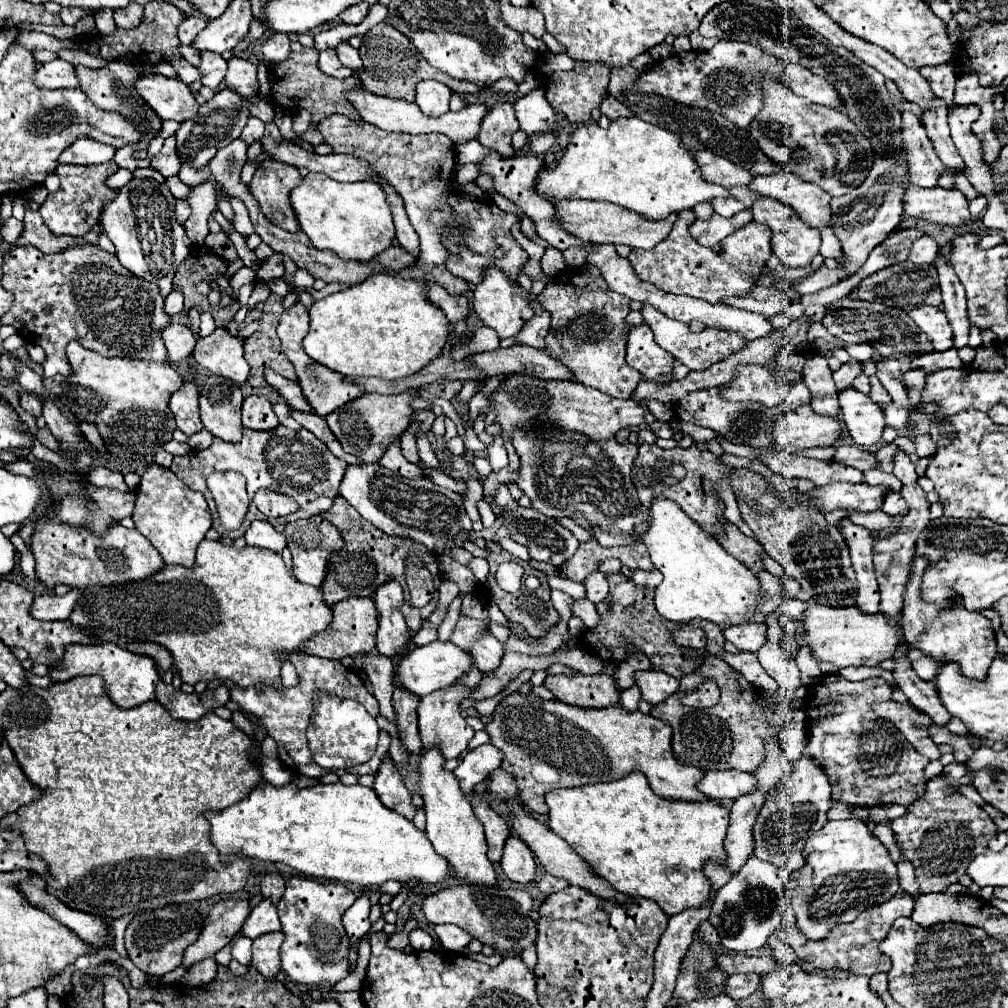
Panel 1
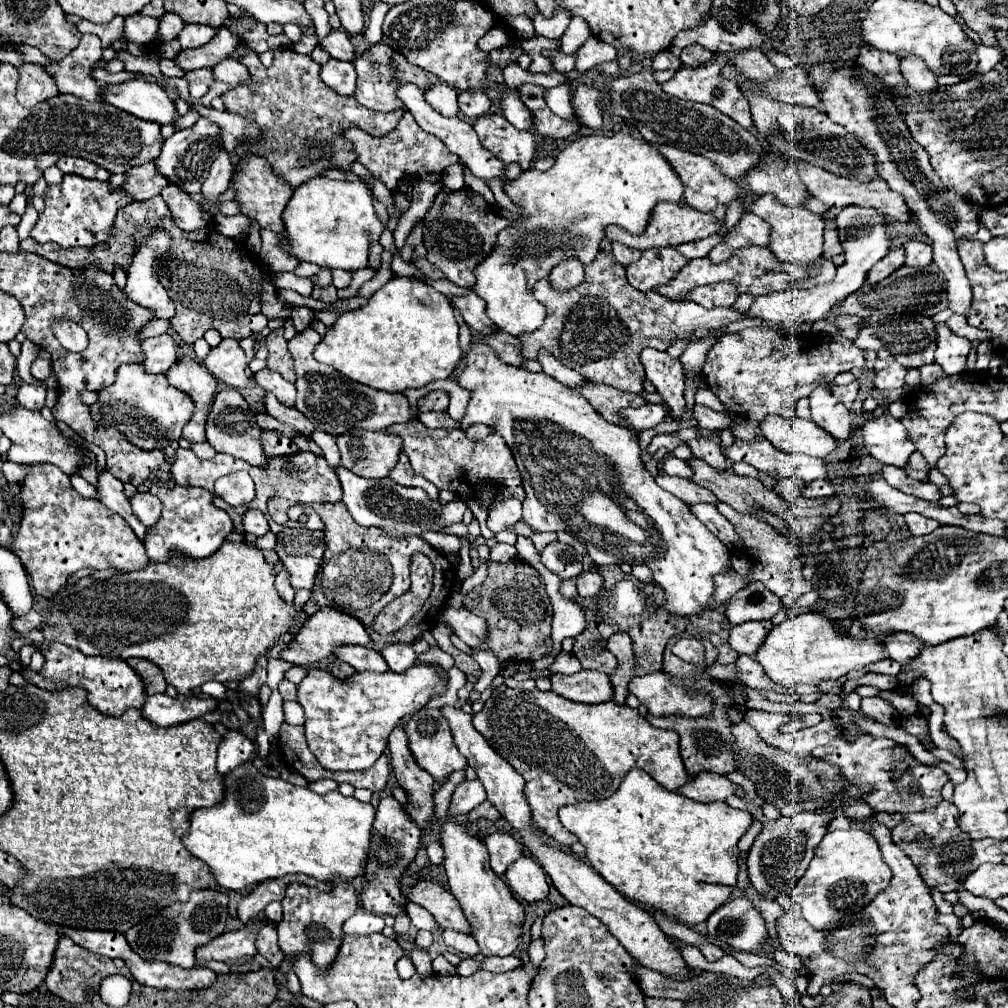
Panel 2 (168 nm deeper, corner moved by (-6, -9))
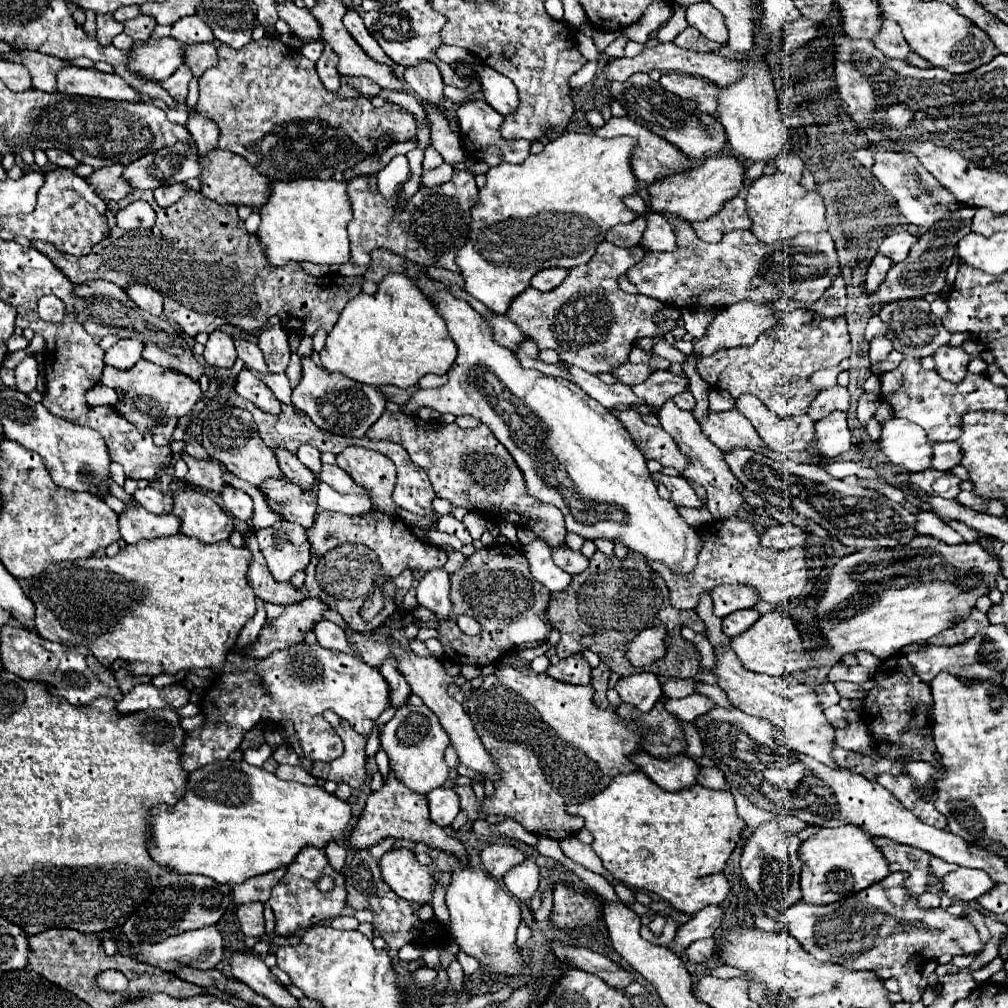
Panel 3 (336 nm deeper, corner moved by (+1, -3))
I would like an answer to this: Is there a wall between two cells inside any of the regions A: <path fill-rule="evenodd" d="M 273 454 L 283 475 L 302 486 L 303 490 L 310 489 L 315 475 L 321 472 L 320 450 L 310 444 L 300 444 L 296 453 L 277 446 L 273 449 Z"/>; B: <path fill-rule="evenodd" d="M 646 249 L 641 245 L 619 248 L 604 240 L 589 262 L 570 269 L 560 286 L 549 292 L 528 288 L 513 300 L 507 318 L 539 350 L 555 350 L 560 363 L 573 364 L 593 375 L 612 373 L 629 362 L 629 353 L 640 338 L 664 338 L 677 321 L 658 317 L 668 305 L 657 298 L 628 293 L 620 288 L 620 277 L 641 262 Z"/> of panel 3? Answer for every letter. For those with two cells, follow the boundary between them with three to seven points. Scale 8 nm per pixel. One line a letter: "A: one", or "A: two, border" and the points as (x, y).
A: two, border (296, 453), (295, 455), (314, 475)
B: one

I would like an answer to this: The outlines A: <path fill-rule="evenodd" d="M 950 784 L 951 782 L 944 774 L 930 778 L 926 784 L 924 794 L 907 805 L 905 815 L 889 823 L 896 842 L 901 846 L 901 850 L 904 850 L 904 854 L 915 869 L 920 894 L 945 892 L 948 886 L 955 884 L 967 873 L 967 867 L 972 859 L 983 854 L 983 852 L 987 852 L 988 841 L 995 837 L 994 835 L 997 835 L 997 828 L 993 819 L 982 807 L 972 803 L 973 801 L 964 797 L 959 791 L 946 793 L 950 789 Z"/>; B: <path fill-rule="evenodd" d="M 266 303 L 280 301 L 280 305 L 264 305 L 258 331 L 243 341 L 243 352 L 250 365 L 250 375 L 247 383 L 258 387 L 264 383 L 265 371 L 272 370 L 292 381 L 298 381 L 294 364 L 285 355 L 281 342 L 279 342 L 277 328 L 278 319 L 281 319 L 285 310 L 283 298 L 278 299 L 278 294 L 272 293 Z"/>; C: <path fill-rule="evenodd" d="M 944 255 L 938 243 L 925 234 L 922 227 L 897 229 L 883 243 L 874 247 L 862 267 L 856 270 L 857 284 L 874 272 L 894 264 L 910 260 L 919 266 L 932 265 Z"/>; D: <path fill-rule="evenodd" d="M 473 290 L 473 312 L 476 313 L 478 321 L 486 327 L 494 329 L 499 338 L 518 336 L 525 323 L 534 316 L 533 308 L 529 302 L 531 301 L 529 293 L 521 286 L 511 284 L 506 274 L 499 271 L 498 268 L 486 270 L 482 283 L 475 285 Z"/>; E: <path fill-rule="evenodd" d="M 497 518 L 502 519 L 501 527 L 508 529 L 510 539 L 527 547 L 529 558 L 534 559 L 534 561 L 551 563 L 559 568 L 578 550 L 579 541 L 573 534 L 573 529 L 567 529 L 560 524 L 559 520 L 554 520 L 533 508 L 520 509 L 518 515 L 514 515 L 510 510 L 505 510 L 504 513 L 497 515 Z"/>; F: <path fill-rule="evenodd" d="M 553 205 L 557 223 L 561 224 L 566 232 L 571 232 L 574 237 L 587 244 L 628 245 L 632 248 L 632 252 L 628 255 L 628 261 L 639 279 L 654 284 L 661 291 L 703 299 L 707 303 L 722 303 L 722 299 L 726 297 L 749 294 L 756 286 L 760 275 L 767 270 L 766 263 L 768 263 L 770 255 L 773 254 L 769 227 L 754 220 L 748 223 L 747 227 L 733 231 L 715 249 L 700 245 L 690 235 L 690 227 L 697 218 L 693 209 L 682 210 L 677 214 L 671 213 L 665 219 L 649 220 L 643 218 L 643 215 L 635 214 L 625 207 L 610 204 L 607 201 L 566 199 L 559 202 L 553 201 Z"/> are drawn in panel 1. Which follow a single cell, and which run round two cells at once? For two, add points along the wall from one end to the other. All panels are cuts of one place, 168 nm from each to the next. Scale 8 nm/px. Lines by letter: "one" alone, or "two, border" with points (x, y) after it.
A: one
B: one
C: two, border (925, 234), (918, 237), (910, 245), (909, 259)
D: one
E: one
F: two, border (677, 214), (673, 225), (664, 239), (650, 248), (632, 248)

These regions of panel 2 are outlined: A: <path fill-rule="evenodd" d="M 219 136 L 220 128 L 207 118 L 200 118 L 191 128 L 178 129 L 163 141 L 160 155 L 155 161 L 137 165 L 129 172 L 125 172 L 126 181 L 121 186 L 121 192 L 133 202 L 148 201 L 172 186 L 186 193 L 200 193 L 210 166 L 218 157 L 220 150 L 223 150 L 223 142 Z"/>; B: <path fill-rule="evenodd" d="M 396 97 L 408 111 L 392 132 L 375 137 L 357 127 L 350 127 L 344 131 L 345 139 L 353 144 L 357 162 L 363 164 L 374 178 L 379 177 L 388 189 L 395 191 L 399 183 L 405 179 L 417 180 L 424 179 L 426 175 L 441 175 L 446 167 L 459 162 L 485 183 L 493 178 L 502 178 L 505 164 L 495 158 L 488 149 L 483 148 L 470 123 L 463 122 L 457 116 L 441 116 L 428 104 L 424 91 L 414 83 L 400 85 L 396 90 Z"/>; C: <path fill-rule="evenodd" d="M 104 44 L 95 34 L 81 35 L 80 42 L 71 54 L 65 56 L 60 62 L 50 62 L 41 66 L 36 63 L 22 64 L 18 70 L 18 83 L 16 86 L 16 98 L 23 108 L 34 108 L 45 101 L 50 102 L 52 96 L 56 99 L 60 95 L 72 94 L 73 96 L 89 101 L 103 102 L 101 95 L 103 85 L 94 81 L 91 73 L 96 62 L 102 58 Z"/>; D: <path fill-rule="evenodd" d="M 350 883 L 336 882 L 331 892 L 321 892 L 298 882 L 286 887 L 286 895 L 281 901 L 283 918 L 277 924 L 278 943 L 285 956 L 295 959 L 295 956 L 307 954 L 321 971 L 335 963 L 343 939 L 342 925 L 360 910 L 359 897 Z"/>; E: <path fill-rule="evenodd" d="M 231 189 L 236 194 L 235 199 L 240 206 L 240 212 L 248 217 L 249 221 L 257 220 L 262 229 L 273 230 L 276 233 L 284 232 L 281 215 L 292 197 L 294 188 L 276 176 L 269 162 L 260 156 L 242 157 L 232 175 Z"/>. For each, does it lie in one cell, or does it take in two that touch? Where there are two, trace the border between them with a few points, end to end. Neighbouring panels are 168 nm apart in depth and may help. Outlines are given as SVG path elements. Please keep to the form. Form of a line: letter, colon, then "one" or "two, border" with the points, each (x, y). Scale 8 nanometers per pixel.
A: two, border (155, 161), (155, 169), (170, 186)
B: two, border (409, 110), (413, 119), (425, 131), (435, 135), (460, 161)
C: two, border (41, 66), (53, 77), (59, 95)
D: one
E: one

